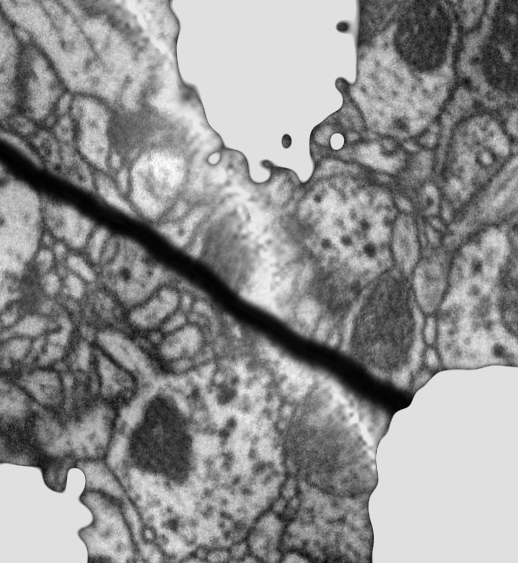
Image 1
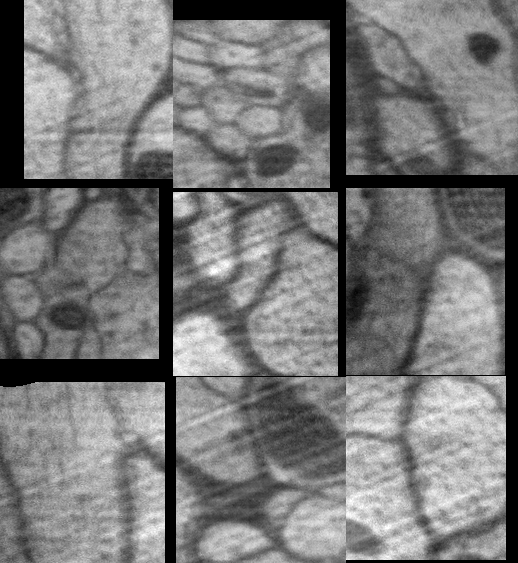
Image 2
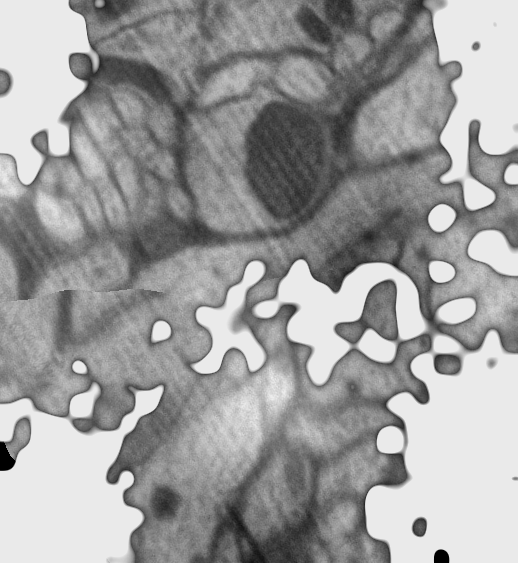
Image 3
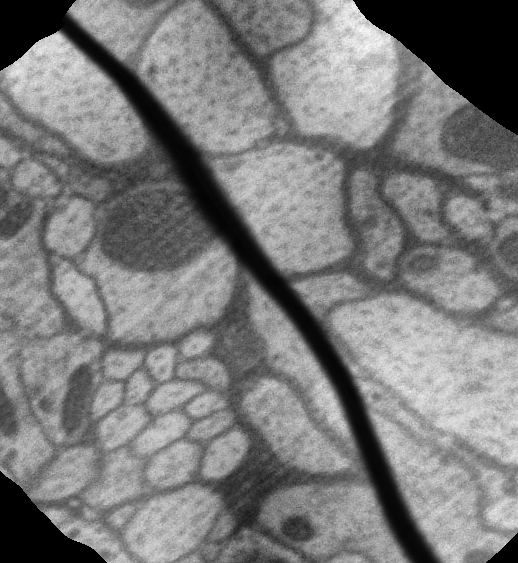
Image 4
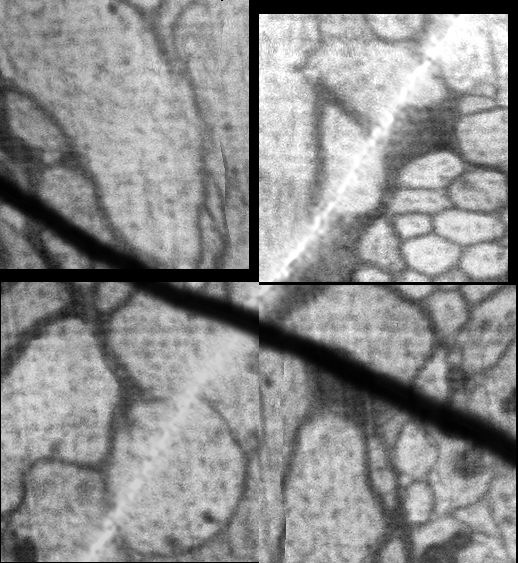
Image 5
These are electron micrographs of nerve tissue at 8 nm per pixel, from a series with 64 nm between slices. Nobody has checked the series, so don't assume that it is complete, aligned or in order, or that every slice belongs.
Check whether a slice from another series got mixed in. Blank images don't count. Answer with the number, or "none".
1

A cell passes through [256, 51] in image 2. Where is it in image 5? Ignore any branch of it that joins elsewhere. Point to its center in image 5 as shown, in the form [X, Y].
[467, 227]

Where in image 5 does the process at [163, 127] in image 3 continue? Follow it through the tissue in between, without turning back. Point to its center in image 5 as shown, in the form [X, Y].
[449, 310]

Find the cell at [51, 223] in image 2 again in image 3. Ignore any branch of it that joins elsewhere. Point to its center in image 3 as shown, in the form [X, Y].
[234, 76]

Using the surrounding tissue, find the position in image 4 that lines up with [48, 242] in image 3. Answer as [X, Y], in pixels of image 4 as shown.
[260, 459]

